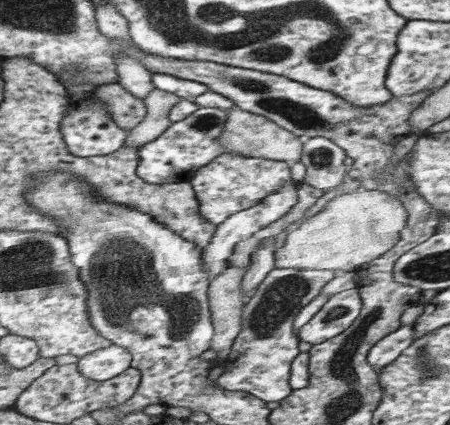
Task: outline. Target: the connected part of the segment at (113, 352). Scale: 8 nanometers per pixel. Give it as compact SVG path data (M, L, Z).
M112 345L84 356L79 361L80 372L89 379L109 381L133 367L135 357L126 347Z

